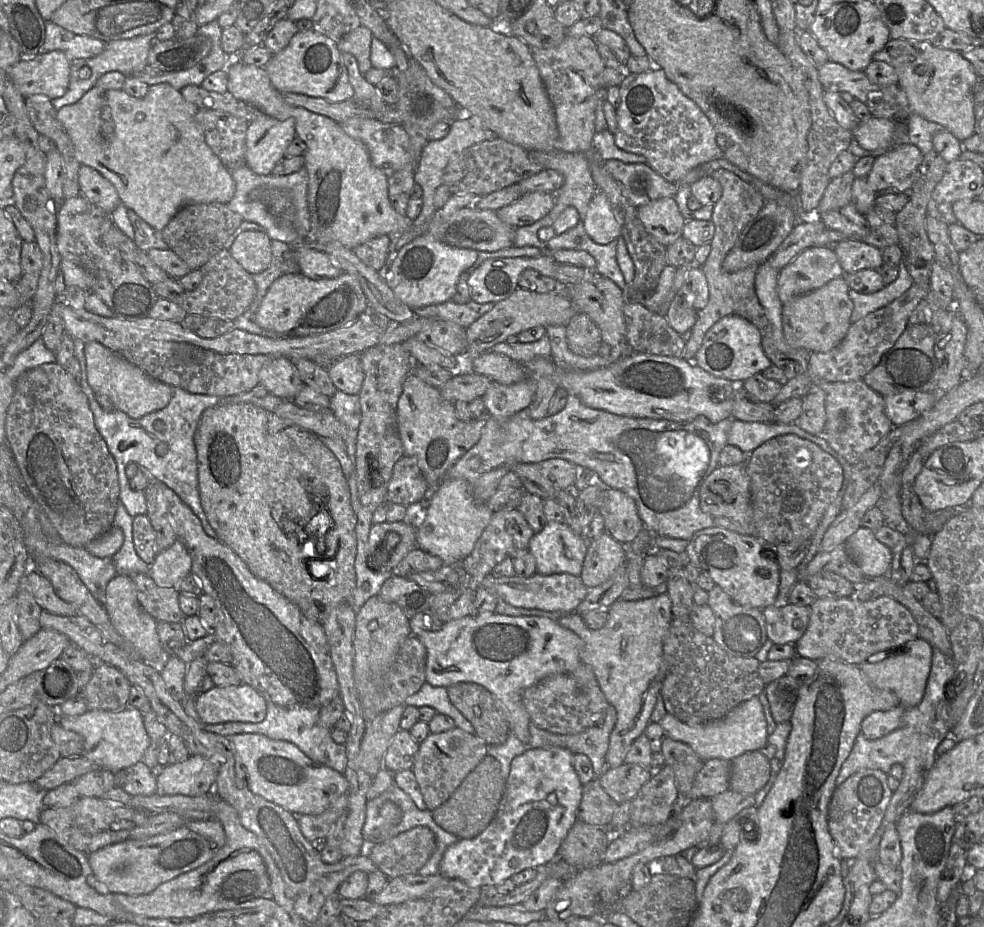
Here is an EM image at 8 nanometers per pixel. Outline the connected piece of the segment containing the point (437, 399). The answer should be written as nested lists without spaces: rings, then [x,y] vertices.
[[[410,373],[404,383],[397,405],[398,430],[404,455],[414,457],[431,490],[447,478],[450,468],[481,438],[484,421],[458,419],[454,403],[446,400],[440,390]]]

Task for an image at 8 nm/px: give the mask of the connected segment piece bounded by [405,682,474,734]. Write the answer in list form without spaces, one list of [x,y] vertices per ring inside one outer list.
[[[425,682],[416,693],[407,697],[405,704],[407,706],[432,707],[437,713],[450,716],[456,727],[469,734],[474,734],[472,724],[451,704],[446,687],[432,686]]]

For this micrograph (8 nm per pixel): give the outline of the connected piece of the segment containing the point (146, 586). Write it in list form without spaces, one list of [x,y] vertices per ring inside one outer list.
[[[135,573],[130,576],[135,584],[137,599],[143,609],[155,620],[182,623],[186,617],[179,606],[177,587],[158,586],[149,574]]]

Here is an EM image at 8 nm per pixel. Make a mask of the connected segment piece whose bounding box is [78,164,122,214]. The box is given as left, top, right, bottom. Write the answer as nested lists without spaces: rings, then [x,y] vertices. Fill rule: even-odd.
[[[80,166],[78,182],[81,194],[106,213],[111,214],[122,203],[113,184],[90,166]]]

